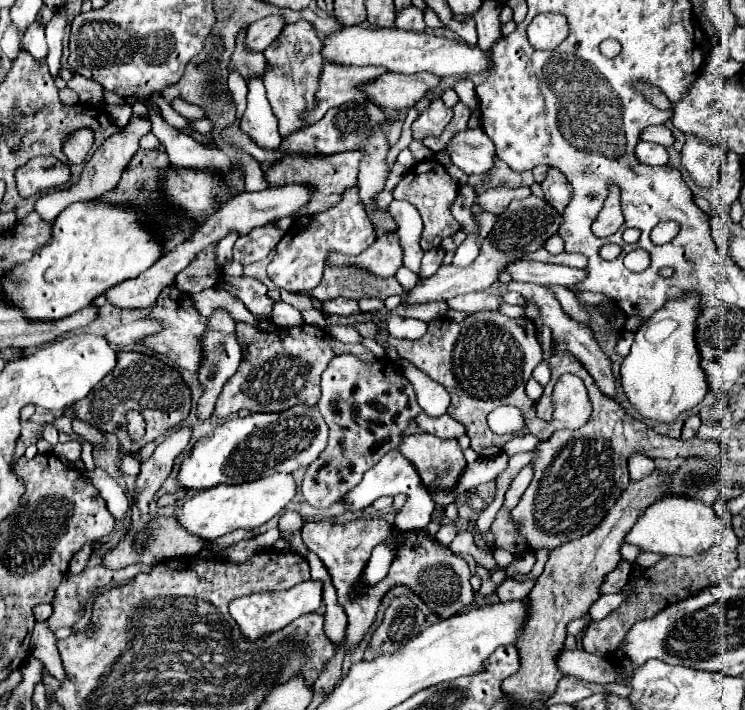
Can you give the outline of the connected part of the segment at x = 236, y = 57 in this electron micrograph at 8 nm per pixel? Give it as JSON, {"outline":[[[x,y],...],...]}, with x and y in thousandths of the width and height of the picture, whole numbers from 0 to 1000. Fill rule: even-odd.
{"outline":[[[322,42],[317,48],[317,73],[311,76],[311,87],[306,90],[306,96],[314,96],[330,110],[336,104],[352,107],[357,87],[354,87],[354,76],[349,73],[333,73],[333,68],[328,68],[328,42]]]}

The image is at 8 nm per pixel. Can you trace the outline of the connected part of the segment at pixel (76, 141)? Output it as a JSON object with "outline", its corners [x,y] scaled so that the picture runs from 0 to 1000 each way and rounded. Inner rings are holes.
{"outline":[[[105,180],[89,192],[83,214],[89,217],[94,231],[110,231],[118,223],[123,203],[126,203],[126,186],[121,180]]]}

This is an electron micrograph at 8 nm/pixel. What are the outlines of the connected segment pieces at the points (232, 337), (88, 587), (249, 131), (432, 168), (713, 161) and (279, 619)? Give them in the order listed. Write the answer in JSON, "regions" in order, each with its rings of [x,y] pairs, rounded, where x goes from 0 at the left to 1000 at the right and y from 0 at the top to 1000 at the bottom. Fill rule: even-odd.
{"regions":[[[[287,439],[279,448],[279,468],[274,468],[274,473],[268,473],[268,487],[274,490],[274,507],[268,513],[268,527],[266,535],[274,546],[266,572],[263,572],[263,583],[266,589],[279,589],[287,580],[287,569],[293,555],[298,552],[303,535],[309,530],[314,530],[319,513],[322,513],[322,482],[317,479],[317,454],[311,451],[311,445],[306,445],[306,439]]],[[[177,794],[172,800],[164,800],[164,803],[156,803],[150,806],[148,800],[140,800],[140,797],[123,797],[123,800],[115,800],[113,806],[97,811],[86,811],[83,823],[75,828],[75,837],[72,837],[72,845],[70,845],[70,868],[62,873],[64,882],[70,885],[70,890],[75,890],[78,885],[86,885],[86,882],[99,882],[113,856],[110,856],[110,845],[115,845],[115,839],[132,828],[132,825],[161,825],[172,817],[177,817],[183,808],[188,806],[199,806],[204,803],[204,797],[196,797],[196,794]]],[[[333,113],[333,149],[322,166],[322,183],[349,208],[368,214],[376,208],[373,169],[360,146],[352,113]]],[[[583,223],[569,225],[564,231],[553,234],[540,248],[540,254],[534,256],[534,262],[526,268],[529,282],[545,282],[553,290],[558,290],[558,296],[564,299],[564,304],[569,310],[569,327],[566,327],[566,338],[564,338],[566,352],[585,349],[591,344],[591,338],[596,338],[596,335],[601,335],[601,332],[607,332],[609,327],[617,324],[617,315],[609,310],[607,299],[604,299],[612,273],[615,273],[615,262],[604,251],[604,245],[599,242],[599,237],[591,228],[585,228]]],[[[921,192],[921,203],[915,211],[915,234],[923,239],[926,248],[932,248],[932,256],[937,262],[956,268],[958,259],[966,254],[964,248],[968,225],[974,215],[972,208],[950,206],[929,192]]],[[[411,817],[376,834],[344,834],[338,839],[325,839],[325,842],[311,845],[309,868],[319,876],[325,893],[333,896],[333,901],[341,901],[346,896],[354,896],[354,893],[362,893],[368,887],[387,882],[392,873],[413,862],[424,862],[432,851],[432,834],[435,834],[432,817]]]]}

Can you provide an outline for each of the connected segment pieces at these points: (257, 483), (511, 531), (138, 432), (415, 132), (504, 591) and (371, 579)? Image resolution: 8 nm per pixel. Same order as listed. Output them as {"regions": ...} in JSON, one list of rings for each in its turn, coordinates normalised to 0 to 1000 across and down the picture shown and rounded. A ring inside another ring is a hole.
{"regions":[[[[370,668],[328,682],[293,682],[279,690],[268,690],[258,699],[244,715],[239,715],[239,738],[247,741],[255,752],[271,758],[293,758],[317,744],[346,744],[360,735],[365,727],[376,724],[384,710],[397,699],[400,682],[392,668]]],[[[674,715],[666,727],[666,732],[660,735],[660,752],[663,752],[663,769],[677,772],[690,783],[709,775],[703,758],[695,752],[693,741],[685,732],[685,718],[679,718],[679,715]]],[[[172,580],[172,608],[177,611],[180,620],[188,620],[193,614],[193,589],[185,580]]],[[[588,138],[569,155],[553,175],[553,192],[566,197],[572,192],[591,192],[601,172],[607,169],[607,155]]],[[[679,814],[674,823],[671,823],[671,845],[690,845],[690,842],[703,842],[709,839],[709,834],[714,831],[714,823],[719,817],[703,817],[703,820],[695,820],[693,814]]],[[[505,769],[494,794],[491,794],[491,803],[486,808],[486,823],[491,825],[499,825],[505,820],[510,820],[518,808],[521,808],[521,800],[526,794],[526,786],[529,786],[529,772],[521,772],[521,769]]]]}

